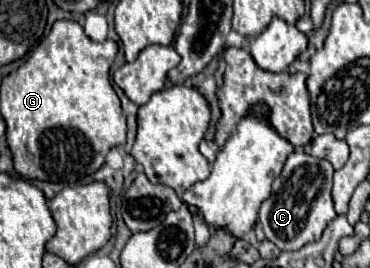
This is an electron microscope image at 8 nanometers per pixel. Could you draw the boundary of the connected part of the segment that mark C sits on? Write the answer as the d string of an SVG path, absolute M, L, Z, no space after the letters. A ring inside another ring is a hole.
M303 150L293 152L283 172L273 182L271 196L259 208L259 224L267 236L281 252L295 252L311 242L321 240L325 228L337 216L331 202L331 184L333 184L333 166L329 162L313 158Z

